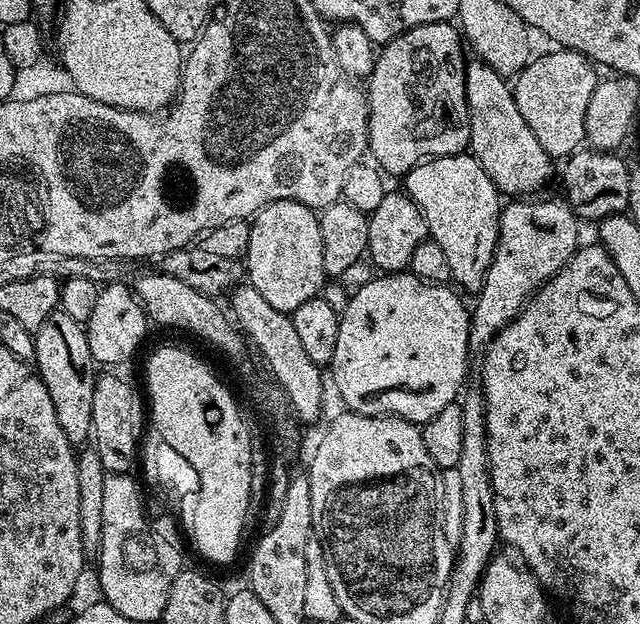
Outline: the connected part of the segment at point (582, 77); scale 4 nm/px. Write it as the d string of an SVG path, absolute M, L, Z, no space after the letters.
M552 51L556 52L529 59L527 66L515 77L512 93L518 111L526 118L526 126L530 126L534 138L542 142L542 150L553 158L567 158L585 143L586 108L590 106L590 96L598 83L598 68L580 52Z

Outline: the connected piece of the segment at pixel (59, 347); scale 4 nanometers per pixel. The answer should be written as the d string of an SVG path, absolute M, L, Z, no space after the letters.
M59 310L51 312L42 322L42 326L35 329L36 337L36 358L34 371L40 375L40 381L46 386L46 394L50 394L50 402L54 402L54 414L58 414L58 426L66 434L66 438L73 446L84 446L89 443L92 435L92 415L94 414L94 390L98 379L97 369L90 354L90 342L85 325L74 322L70 314Z

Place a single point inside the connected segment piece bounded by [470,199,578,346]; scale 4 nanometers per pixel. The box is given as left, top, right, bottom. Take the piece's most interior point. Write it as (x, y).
(536, 240)

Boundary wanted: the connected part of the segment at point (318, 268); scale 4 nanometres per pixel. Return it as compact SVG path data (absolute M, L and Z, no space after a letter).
M275 200L267 204L256 213L250 224L250 238L246 253L246 280L253 284L279 312L293 313L298 306L302 306L317 295L316 292L326 281L324 271L324 255L322 254L322 234L320 233L320 221L317 213L304 204L293 200Z

